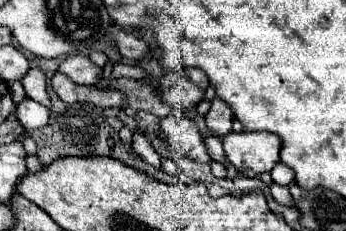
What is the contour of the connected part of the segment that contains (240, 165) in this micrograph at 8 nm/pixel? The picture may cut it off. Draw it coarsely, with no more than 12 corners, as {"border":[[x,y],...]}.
{"border":[[269,131],[229,133],[223,149],[239,175],[257,177],[279,161]]}

